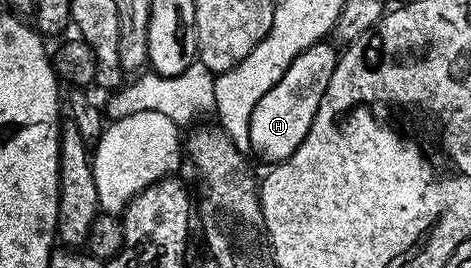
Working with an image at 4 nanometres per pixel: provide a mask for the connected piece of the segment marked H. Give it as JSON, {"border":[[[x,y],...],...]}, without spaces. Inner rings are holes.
{"border":[[[320,42],[309,46],[281,74],[281,82],[257,102],[257,110],[253,110],[253,118],[249,122],[249,142],[251,152],[261,159],[268,160],[274,166],[288,160],[305,142],[305,134],[309,134],[309,126],[313,126],[313,118],[317,114],[317,106],[321,106],[321,98],[331,81],[337,63],[336,45],[331,42]]]}

